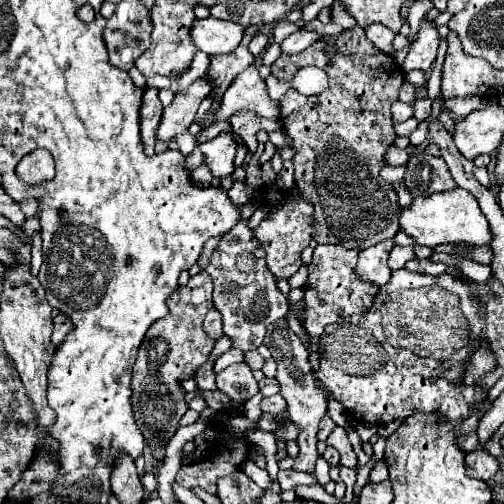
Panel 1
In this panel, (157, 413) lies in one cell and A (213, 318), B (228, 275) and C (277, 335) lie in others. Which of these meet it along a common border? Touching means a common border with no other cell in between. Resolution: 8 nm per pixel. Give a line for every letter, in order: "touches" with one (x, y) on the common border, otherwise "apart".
A: touches (202, 327)
B: touches (212, 286)
C: apart

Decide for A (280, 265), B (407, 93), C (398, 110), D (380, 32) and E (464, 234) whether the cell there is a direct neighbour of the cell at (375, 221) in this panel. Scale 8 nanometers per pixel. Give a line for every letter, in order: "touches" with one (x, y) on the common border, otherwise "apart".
A: touches (313, 212)
B: touches (401, 84)
C: touches (391, 111)
D: touches (374, 45)
E: touches (398, 220)

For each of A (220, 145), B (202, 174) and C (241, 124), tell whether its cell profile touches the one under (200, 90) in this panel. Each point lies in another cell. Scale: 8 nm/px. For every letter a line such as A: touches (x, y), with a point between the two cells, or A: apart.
A: apart
B: apart
C: apart

